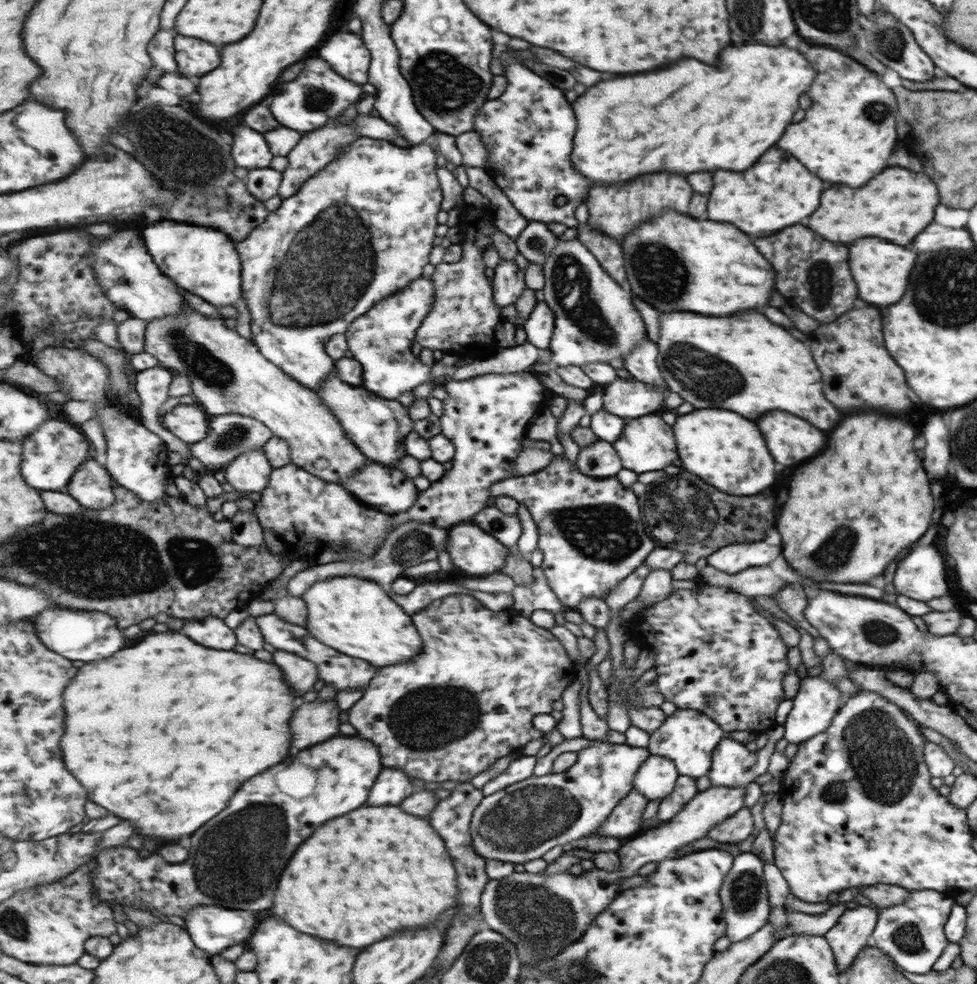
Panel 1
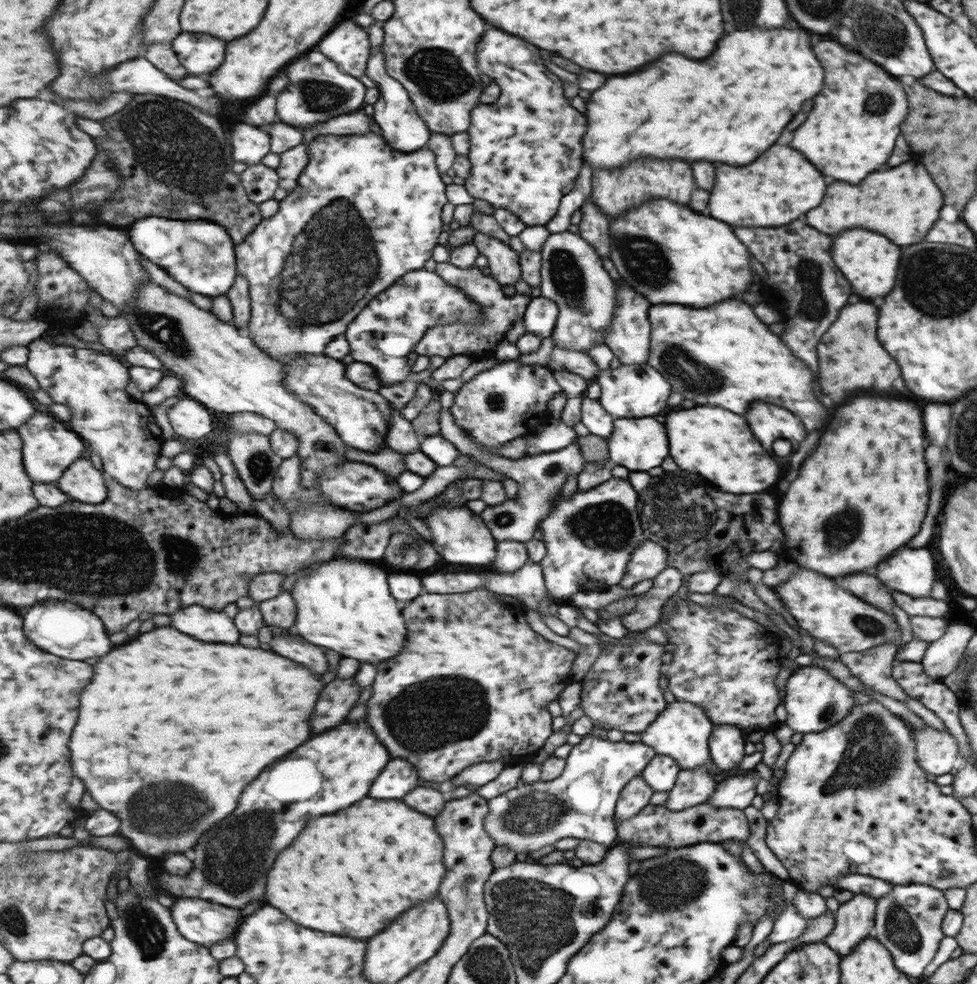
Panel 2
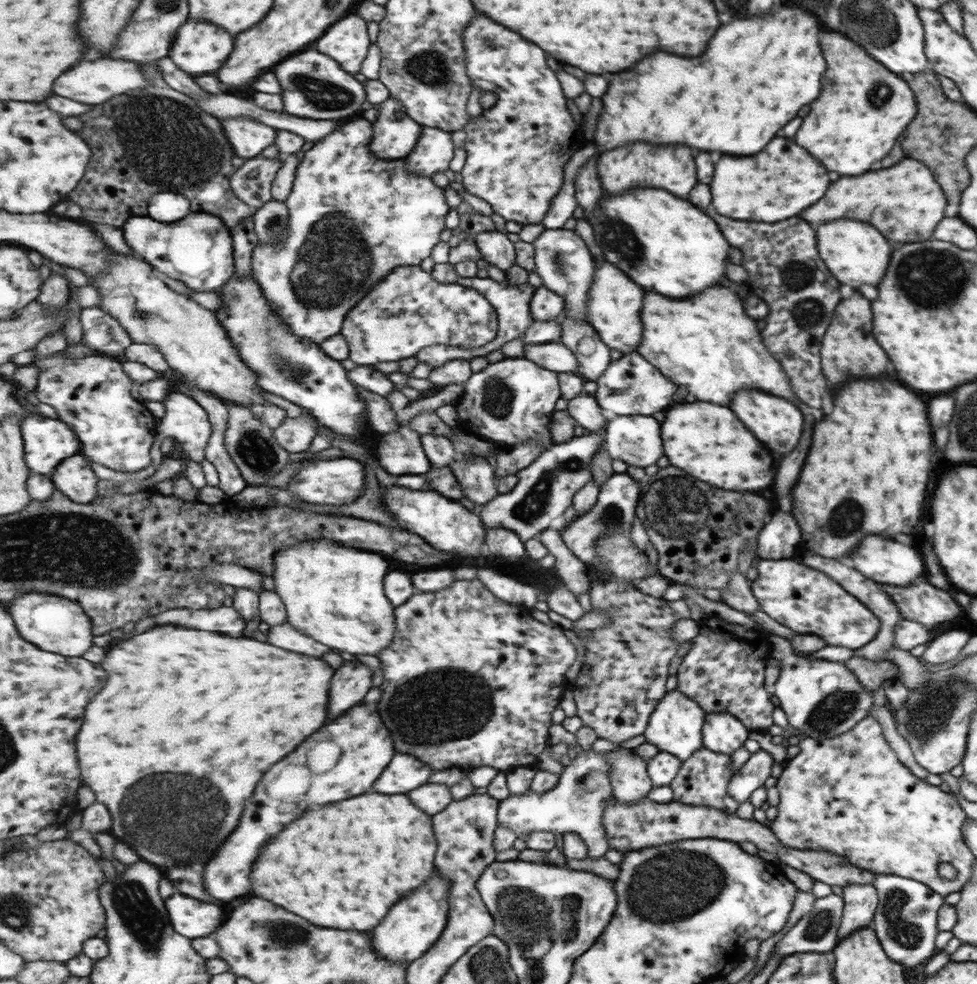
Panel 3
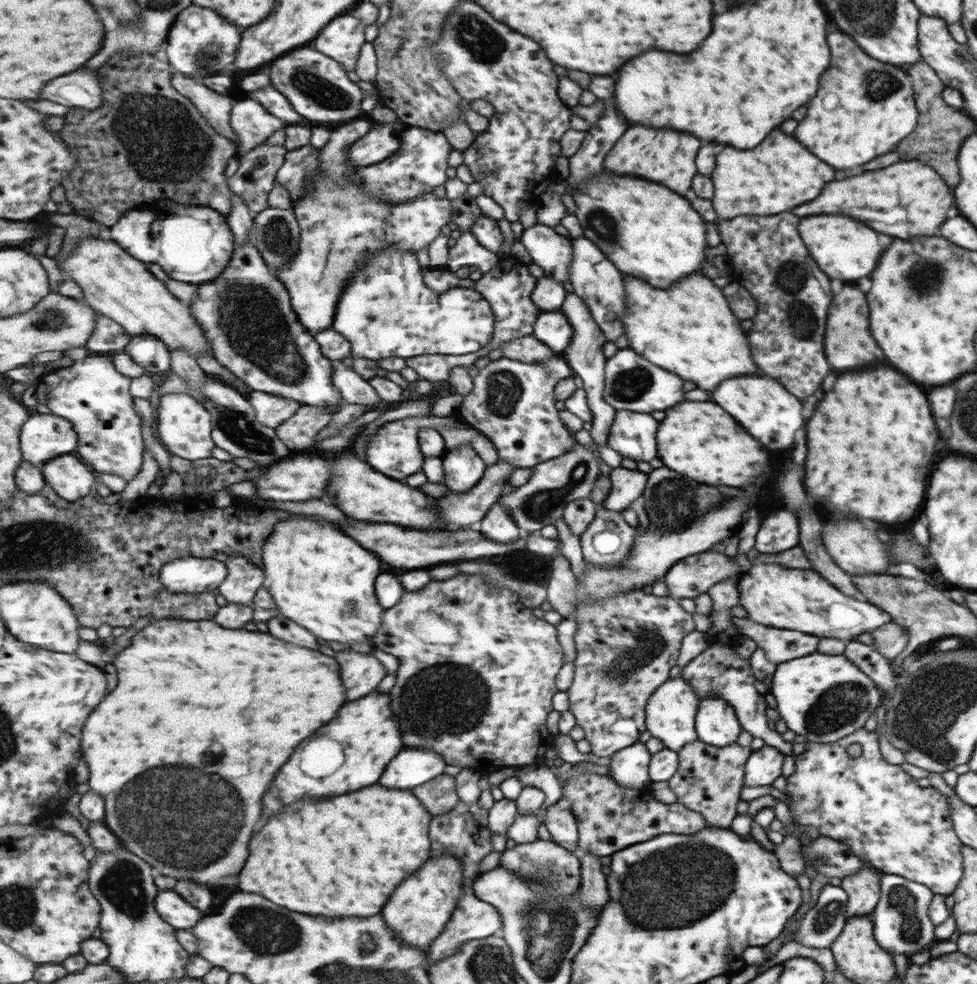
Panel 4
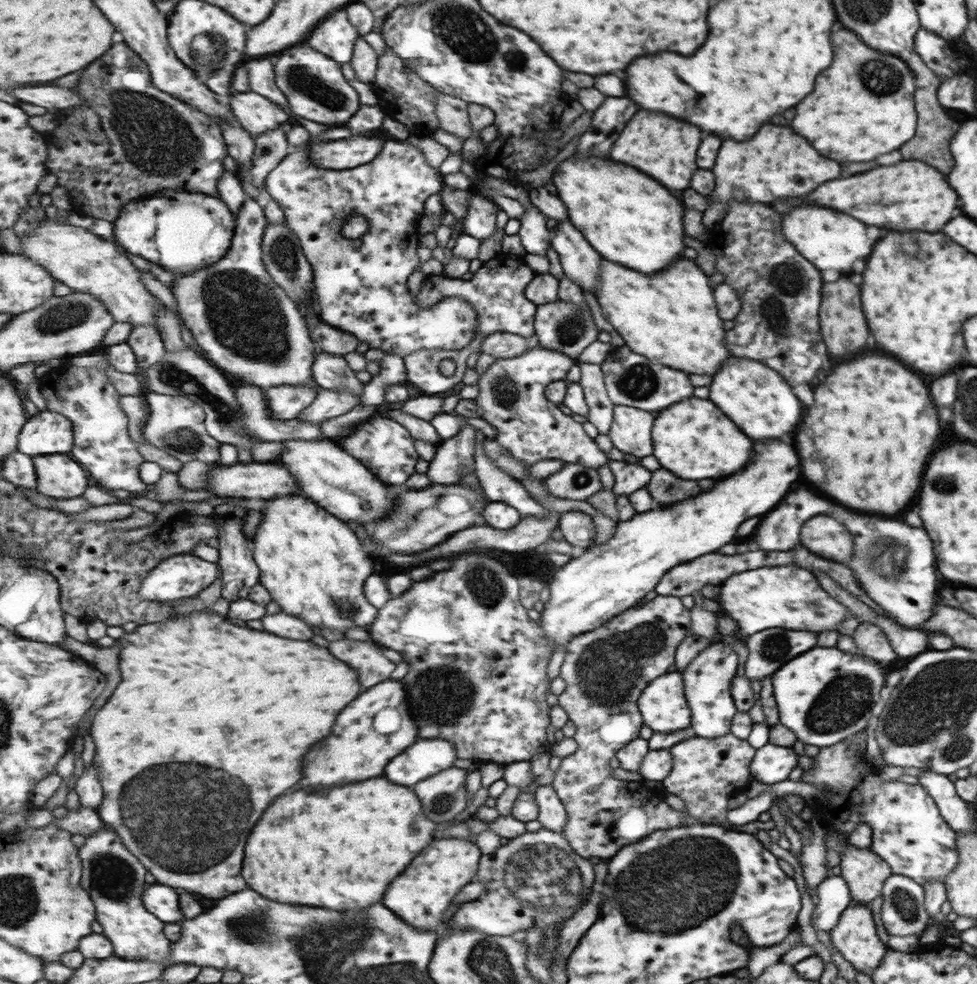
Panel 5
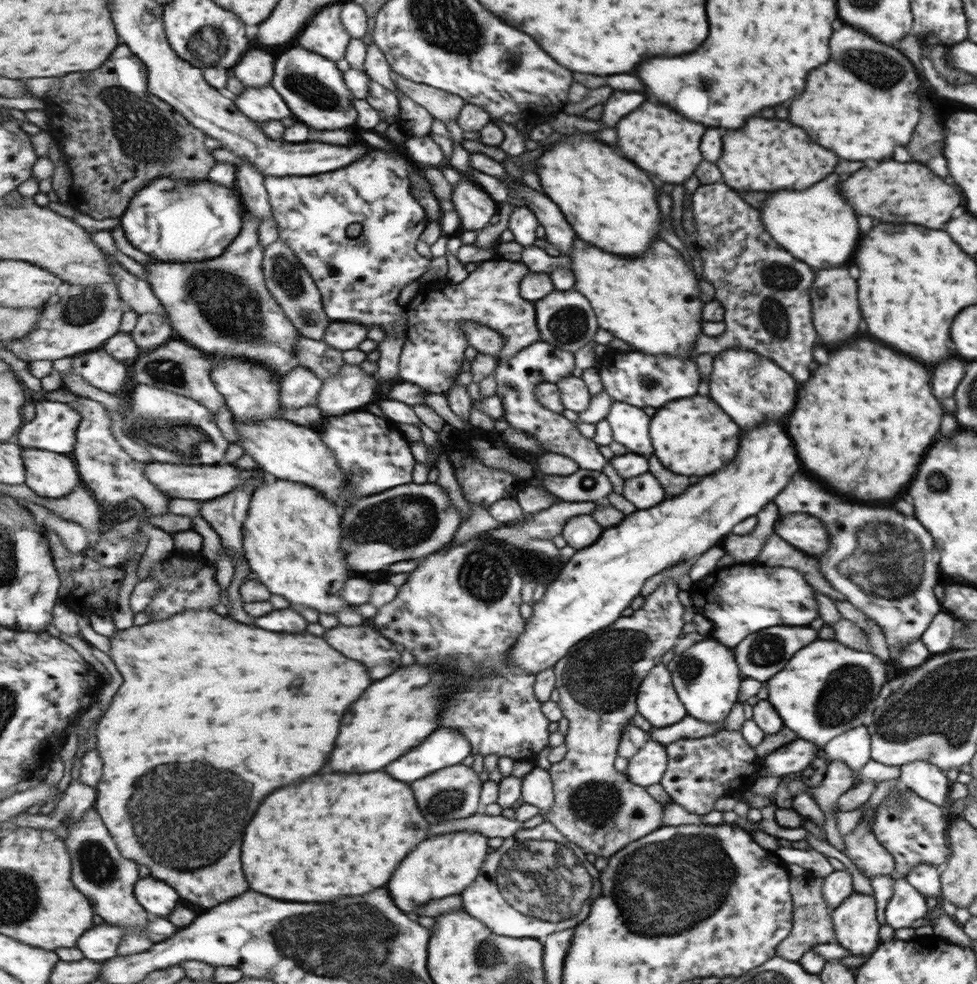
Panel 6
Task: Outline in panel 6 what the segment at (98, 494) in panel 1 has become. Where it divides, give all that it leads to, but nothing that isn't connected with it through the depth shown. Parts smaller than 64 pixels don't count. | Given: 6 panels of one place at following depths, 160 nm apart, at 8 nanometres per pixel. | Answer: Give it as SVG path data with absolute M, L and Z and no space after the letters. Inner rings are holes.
M23 448L26 485L39 496L61 498L84 486L80 470L71 455Z

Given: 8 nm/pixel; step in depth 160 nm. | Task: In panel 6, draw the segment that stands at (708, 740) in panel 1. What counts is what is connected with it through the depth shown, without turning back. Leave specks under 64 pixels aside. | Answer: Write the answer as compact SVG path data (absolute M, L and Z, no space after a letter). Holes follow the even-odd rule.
M664 661L655 664L655 666L641 680L641 690L636 692L636 712L639 712L652 728L658 729L668 727L676 722L679 722L683 717L687 716L686 710L682 702L675 694L671 684L669 671L665 667Z

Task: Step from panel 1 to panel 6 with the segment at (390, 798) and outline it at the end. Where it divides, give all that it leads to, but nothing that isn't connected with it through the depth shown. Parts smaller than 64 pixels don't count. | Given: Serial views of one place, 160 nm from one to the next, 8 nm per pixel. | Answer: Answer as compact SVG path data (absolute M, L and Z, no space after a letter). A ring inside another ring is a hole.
M439 728L421 746L417 746L417 750L411 750L405 758L393 762L393 766L389 766L389 774L412 783L438 770L460 765L467 756L473 756L472 742L461 729Z

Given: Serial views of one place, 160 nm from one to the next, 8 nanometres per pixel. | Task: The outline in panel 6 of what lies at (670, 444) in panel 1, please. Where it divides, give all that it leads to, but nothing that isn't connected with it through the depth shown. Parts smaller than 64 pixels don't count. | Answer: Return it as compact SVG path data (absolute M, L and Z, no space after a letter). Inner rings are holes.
M612 401L604 419L610 426L612 440L625 446L629 453L643 456L653 452L647 434L649 416L643 409L629 403Z

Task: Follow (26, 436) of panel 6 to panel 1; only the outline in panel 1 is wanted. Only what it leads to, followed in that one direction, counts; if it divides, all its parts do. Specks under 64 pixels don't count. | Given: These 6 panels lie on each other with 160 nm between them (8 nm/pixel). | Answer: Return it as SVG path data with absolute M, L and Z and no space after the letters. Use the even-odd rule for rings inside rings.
M49 419L39 426L35 434L27 436L23 446L25 446L25 480L29 482L29 486L33 486L37 490L54 490L65 493L77 469L93 457L93 448L87 436L79 428L73 428L71 424L68 421L65 422L65 420Z

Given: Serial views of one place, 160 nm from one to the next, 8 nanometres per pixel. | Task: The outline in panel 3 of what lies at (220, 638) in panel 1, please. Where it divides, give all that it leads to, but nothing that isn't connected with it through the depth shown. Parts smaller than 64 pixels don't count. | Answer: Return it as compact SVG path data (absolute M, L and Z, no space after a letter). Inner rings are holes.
M222 606L216 609L185 609L177 608L167 612L159 612L153 617L155 624L173 624L187 626L197 630L211 630L223 632L227 636L243 636L245 632L245 618L235 610L235 607Z

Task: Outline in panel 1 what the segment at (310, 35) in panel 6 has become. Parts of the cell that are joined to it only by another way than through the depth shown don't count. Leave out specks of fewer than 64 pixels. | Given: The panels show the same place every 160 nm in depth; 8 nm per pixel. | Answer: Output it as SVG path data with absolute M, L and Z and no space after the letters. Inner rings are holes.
M343 28L343 32L331 36L319 56L325 59L339 74L353 82L367 84L372 64L372 51L364 38Z

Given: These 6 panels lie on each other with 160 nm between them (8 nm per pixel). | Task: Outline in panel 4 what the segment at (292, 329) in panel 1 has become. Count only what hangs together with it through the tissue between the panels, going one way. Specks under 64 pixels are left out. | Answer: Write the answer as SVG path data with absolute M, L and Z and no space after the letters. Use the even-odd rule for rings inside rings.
M365 114L333 132L331 142L321 154L321 180L308 182L308 192L293 206L302 230L300 249L289 264L272 271L288 288L299 322L314 336L333 328L339 294L347 286L347 280L367 258L365 250L397 247L417 254L419 250L429 246L441 235L441 230L452 222L452 201L439 198L434 192L426 192L411 202L385 206L379 202L379 198L365 194L351 182L357 170L351 170L347 166L347 154L343 152L365 134L369 134L373 130L373 124L376 122Z

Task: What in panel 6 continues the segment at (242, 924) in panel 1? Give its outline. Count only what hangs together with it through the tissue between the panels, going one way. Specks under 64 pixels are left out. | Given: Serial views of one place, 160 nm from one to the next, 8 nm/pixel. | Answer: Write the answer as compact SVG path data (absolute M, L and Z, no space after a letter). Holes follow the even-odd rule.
M143 878L135 887L137 900L151 916L167 918L175 910L175 906L179 906L181 896L177 894L177 890L161 880Z

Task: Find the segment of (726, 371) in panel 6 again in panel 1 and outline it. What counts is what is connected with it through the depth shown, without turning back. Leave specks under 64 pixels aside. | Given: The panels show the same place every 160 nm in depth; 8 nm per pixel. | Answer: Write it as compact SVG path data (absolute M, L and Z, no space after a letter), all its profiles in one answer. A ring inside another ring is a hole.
M781 410L765 414L765 418L757 420L757 426L761 426L761 434L765 434L765 442L769 442L773 458L785 466L815 456L825 444L823 432Z

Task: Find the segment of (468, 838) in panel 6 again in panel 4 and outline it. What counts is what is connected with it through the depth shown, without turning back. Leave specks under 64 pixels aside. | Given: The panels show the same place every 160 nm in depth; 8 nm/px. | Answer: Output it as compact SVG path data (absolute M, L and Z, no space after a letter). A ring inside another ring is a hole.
M439 856L431 858L427 866L417 870L413 878L407 878L389 900L389 906L383 910L385 922L397 930L401 942L414 947L429 950L433 942L446 930L455 910L459 908L460 898L464 896L465 870L463 862L455 856Z

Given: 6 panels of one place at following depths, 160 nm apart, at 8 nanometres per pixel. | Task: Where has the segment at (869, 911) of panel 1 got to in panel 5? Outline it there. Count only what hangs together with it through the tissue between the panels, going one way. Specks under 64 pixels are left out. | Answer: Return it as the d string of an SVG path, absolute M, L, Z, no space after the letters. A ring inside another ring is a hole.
M847 844L840 856L841 878L846 882L853 905L867 904L881 894L891 868L869 848Z

